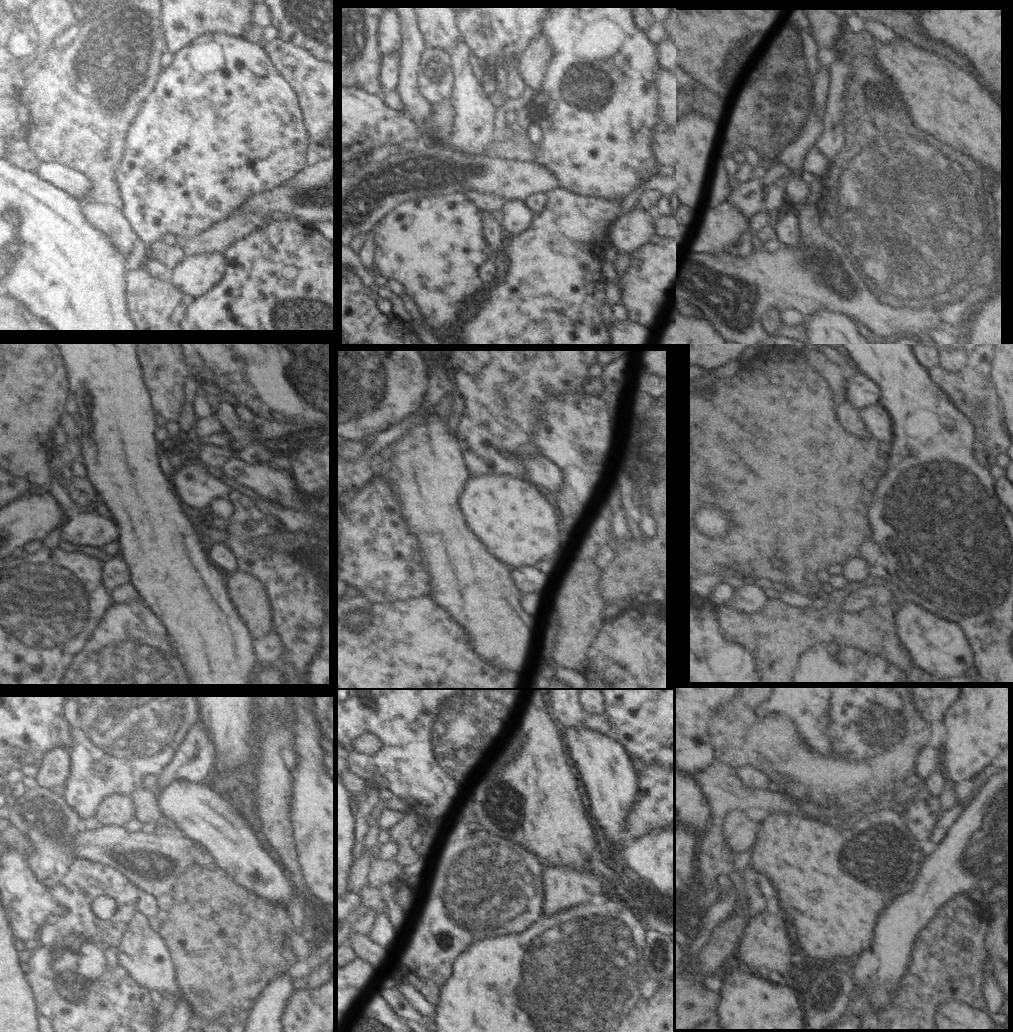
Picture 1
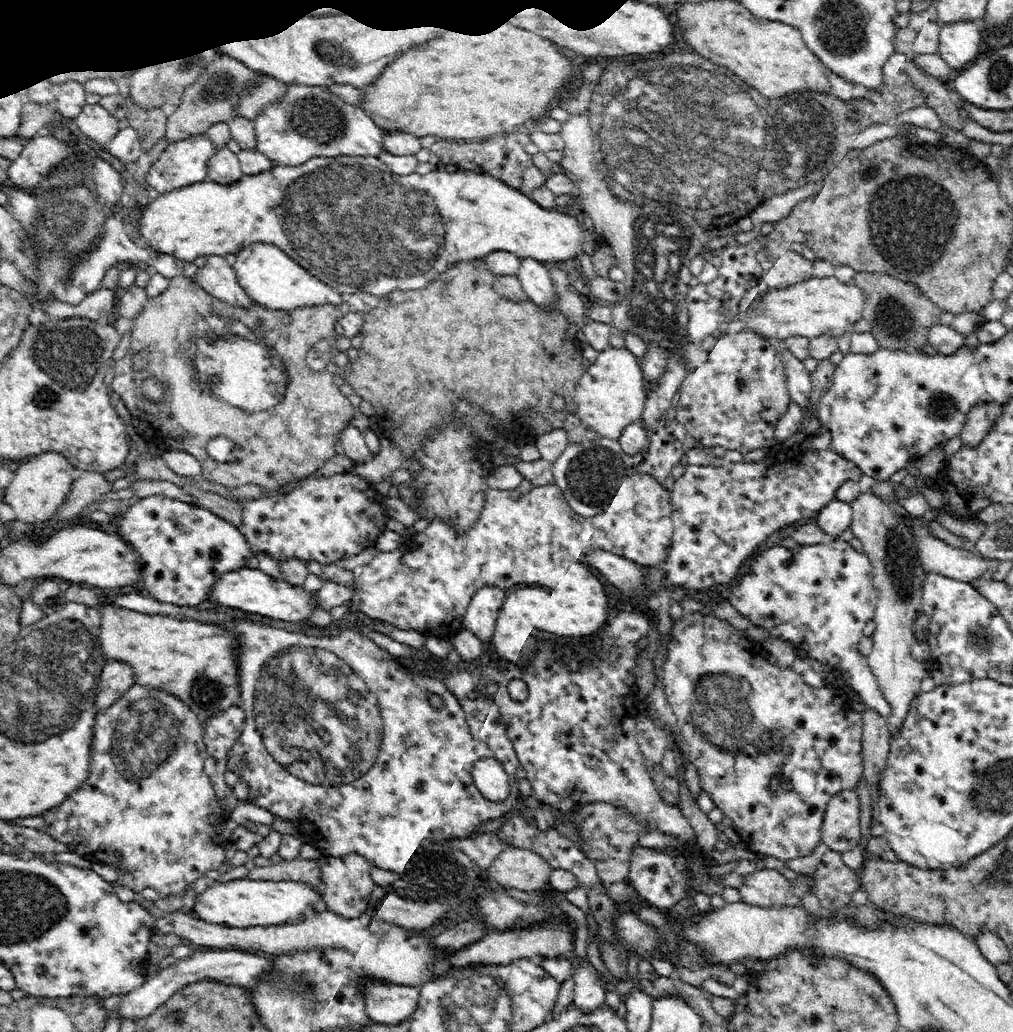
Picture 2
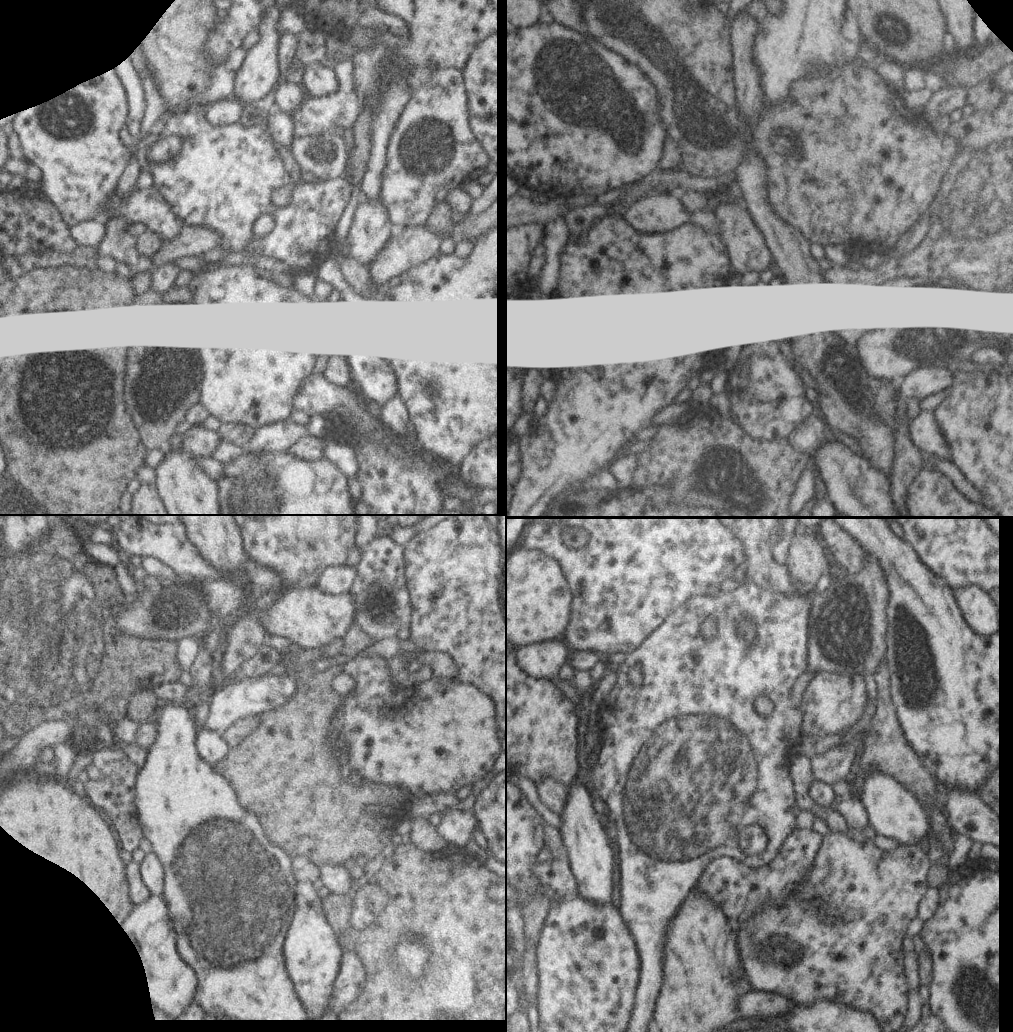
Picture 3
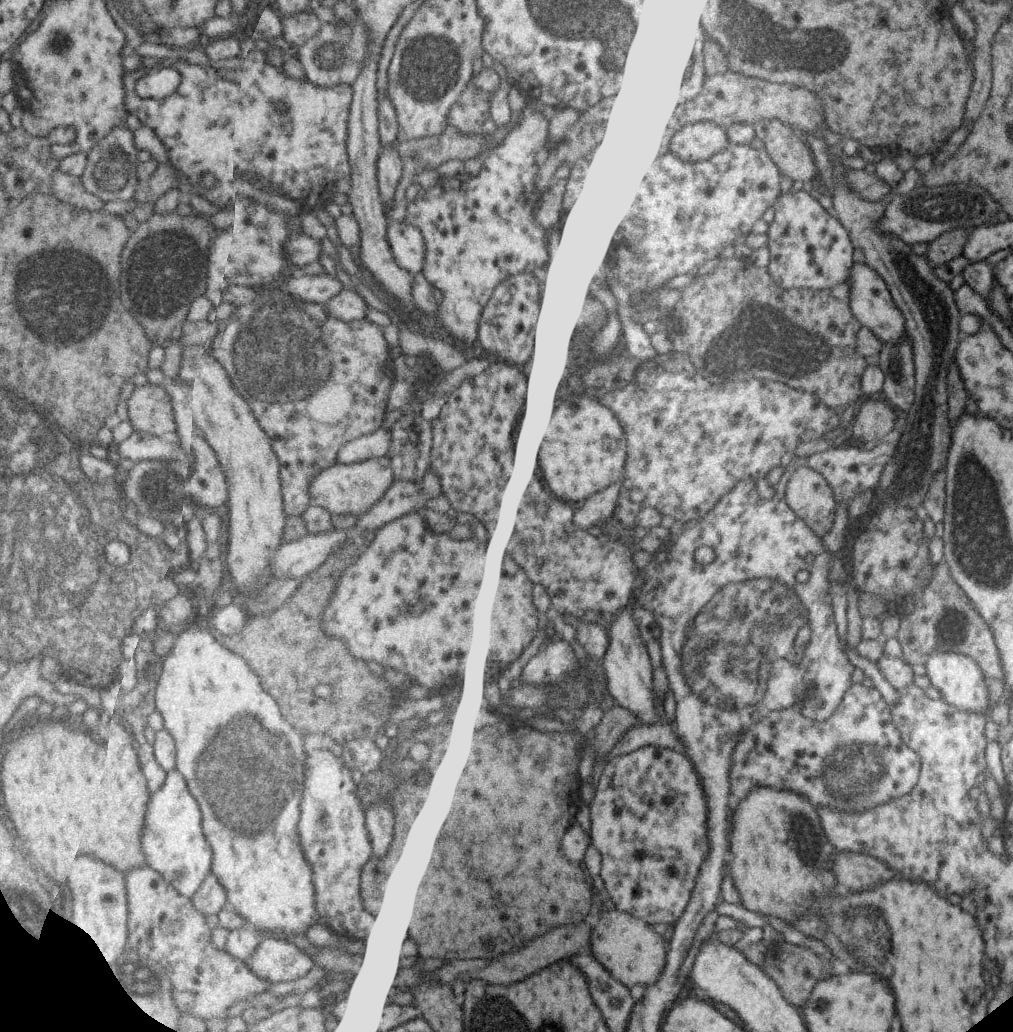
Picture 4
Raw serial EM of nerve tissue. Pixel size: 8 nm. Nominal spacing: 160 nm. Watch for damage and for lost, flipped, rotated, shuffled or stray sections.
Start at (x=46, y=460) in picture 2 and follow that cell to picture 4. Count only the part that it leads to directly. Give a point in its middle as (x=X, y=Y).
(x=633, y=951)

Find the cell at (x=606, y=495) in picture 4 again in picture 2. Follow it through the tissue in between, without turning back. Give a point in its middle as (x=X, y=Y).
(x=483, y=609)

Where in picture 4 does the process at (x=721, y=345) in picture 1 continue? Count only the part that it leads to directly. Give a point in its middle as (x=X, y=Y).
(x=343, y=488)

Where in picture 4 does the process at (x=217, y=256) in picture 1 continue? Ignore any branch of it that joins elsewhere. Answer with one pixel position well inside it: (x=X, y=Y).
(x=695, y=143)

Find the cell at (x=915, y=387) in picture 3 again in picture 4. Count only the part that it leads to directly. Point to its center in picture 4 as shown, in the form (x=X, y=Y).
(x=983, y=241)

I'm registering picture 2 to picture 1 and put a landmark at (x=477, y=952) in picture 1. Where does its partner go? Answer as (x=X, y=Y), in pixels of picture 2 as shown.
(x=96, y=764)

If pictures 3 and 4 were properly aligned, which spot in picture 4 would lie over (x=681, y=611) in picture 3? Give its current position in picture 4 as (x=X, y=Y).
(x=740, y=473)

